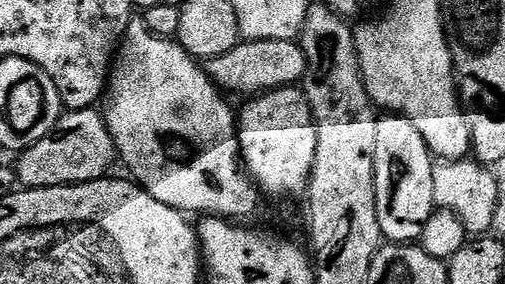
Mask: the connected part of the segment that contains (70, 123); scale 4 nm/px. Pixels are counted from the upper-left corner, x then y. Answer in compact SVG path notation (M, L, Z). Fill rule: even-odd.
M91 109L63 114L53 137L21 152L17 159L16 174L23 188L73 187L75 183L92 183L103 178L109 172L106 170L116 163L116 152L105 118Z

